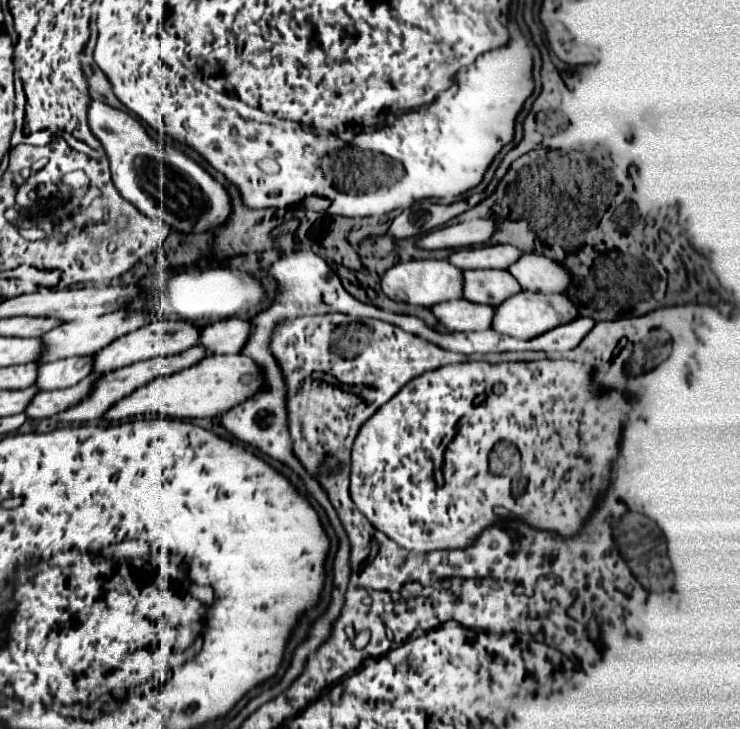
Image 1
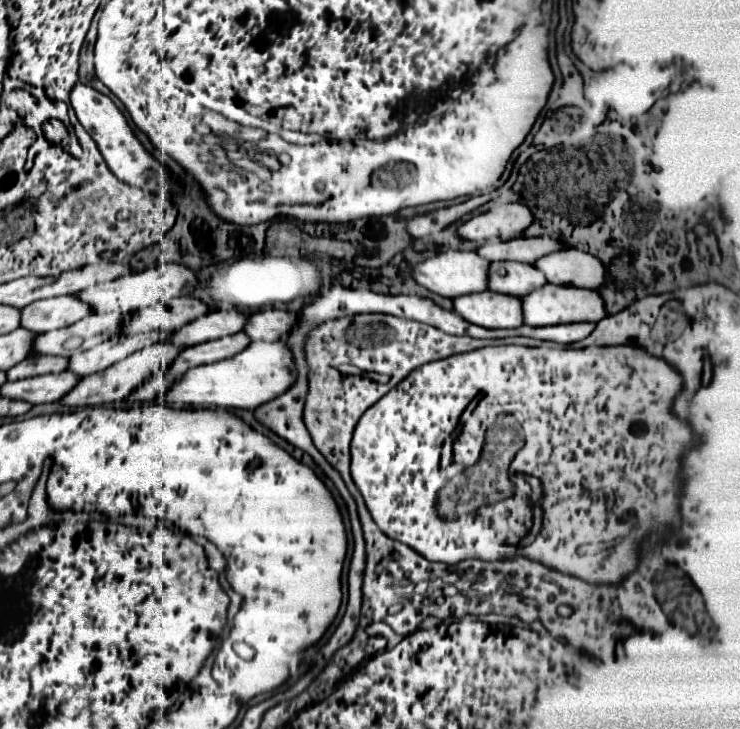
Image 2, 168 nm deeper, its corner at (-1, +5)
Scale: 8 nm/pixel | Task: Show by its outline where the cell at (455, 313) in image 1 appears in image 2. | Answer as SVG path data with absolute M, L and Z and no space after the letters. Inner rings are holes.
M497 292L457 296L453 310L467 322L483 328L517 328L523 324L521 300Z

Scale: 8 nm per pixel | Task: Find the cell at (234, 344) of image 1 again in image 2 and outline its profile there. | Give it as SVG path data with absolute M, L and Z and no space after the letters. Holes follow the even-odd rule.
M263 310L255 312L247 318L243 332L251 340L279 340L283 334L287 334L297 316L293 312L283 312L283 310Z

